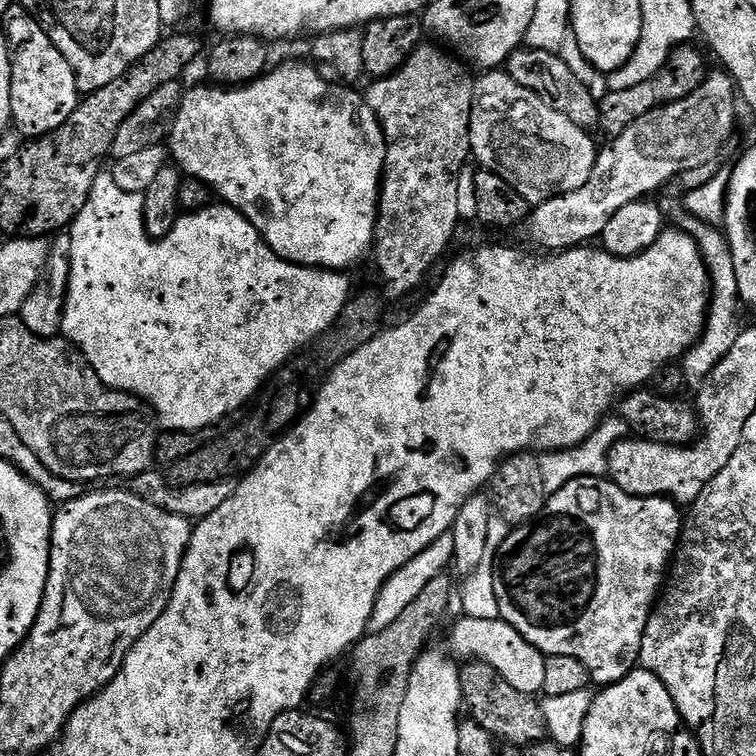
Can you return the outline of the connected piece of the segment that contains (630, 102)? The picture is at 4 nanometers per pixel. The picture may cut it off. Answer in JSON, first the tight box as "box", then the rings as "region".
{"box":[599,43,706,138],"region":[[[686,43],[675,48],[670,54],[670,58],[662,66],[662,70],[658,70],[658,74],[654,74],[654,78],[650,78],[630,90],[611,90],[607,96],[599,97],[599,131],[604,131],[608,138],[621,136],[630,125],[638,122],[638,118],[642,118],[642,114],[655,108],[661,108],[664,104],[678,102],[689,96],[694,90],[698,90],[698,86],[706,75],[706,67],[704,68],[703,54],[692,47],[691,43]]]}

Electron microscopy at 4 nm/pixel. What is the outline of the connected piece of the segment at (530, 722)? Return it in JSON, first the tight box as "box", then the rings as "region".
{"box":[460,659,548,746],"region":[[[475,659],[463,665],[460,674],[460,689],[464,695],[463,707],[467,715],[482,725],[497,741],[508,746],[538,744],[545,739],[548,727],[544,721],[544,709],[536,696],[522,694],[522,690],[514,690],[494,666],[482,659]]]}

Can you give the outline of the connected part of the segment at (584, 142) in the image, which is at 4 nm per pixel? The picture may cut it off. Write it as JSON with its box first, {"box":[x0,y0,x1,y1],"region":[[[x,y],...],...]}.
{"box":[470,71,598,206],"region":[[[485,71],[480,77],[474,84],[470,142],[472,156],[481,169],[510,182],[532,206],[570,194],[590,182],[598,144],[588,137],[589,129],[579,128],[566,114],[558,114],[558,110],[546,106],[536,92],[518,86],[507,71]]]}

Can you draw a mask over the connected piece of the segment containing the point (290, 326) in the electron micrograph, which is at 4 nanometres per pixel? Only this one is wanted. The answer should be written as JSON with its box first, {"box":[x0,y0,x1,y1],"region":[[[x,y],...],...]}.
{"box":[60,174,354,432],"region":[[[102,174],[94,182],[90,198],[86,202],[86,206],[82,206],[82,210],[72,221],[70,225],[70,235],[72,238],[72,262],[70,264],[70,286],[66,296],[66,306],[64,307],[64,317],[62,318],[62,326],[60,327],[63,339],[69,340],[73,346],[81,352],[90,362],[90,366],[98,374],[98,378],[102,378],[102,382],[108,388],[117,388],[120,392],[129,392],[131,396],[137,396],[143,400],[153,412],[156,413],[156,419],[169,432],[197,432],[199,428],[212,428],[223,418],[227,412],[236,412],[248,399],[255,397],[267,385],[268,381],[275,377],[276,373],[281,371],[299,353],[301,350],[307,349],[313,342],[319,341],[320,335],[328,329],[328,327],[340,319],[342,310],[347,306],[350,297],[353,295],[354,287],[347,280],[345,273],[340,270],[325,270],[323,268],[306,268],[303,264],[292,264],[289,260],[283,260],[274,249],[268,247],[267,242],[260,237],[258,230],[252,223],[238,210],[227,206],[219,206],[220,208],[204,208],[201,212],[192,212],[181,215],[177,219],[174,230],[170,230],[170,234],[166,238],[155,241],[148,235],[148,231],[144,229],[144,197],[141,194],[130,194],[126,190],[122,190],[116,185],[116,179],[111,174]]]}

